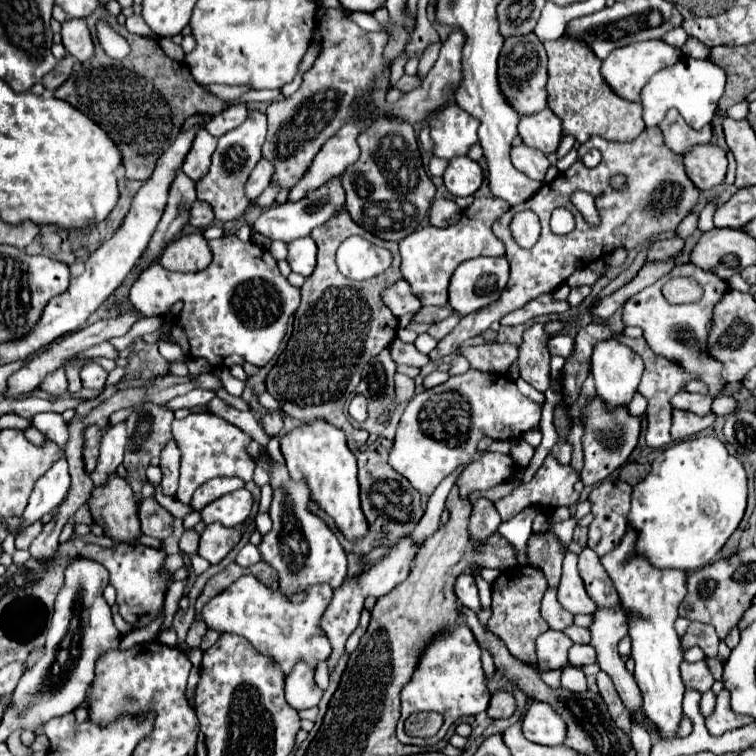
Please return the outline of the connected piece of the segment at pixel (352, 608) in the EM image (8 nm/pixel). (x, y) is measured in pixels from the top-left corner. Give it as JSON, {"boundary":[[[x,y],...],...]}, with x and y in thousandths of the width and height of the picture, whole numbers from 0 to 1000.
{"boundary":[[[542,712],[537,714],[529,714],[526,720],[521,720],[516,725],[516,730],[500,741],[497,746],[492,746],[489,751],[484,751],[481,757],[471,759],[471,762],[460,762],[458,770],[452,770],[452,775],[447,775],[447,780],[442,780],[442,788],[439,788],[439,796],[434,799],[429,815],[426,815],[426,833],[431,836],[437,852],[439,852],[439,865],[434,870],[434,889],[439,892],[447,873],[452,870],[455,865],[455,852],[460,847],[460,841],[474,831],[474,820],[476,820],[476,807],[481,804],[481,796],[487,788],[505,788],[505,786],[513,786],[521,775],[526,775],[542,757],[542,746],[548,741],[548,733],[550,733],[550,722],[545,720]]]}

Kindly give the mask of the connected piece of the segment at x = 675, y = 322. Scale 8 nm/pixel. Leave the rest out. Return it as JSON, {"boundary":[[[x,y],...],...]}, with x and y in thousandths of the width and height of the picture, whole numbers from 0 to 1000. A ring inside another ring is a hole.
{"boundary":[[[913,347],[894,349],[886,362],[881,362],[878,368],[873,368],[862,378],[852,381],[849,386],[839,389],[825,402],[823,423],[825,423],[828,431],[847,431],[852,437],[852,447],[857,450],[860,460],[868,468],[881,471],[881,474],[897,479],[910,492],[923,495],[926,503],[931,503],[937,508],[939,521],[942,524],[950,524],[952,516],[955,516],[955,511],[958,511],[958,505],[952,503],[955,484],[937,471],[937,466],[934,466],[934,442],[937,442],[939,423],[942,423],[942,407],[958,392],[960,384],[963,384],[963,376],[958,370],[952,370],[947,362],[931,360],[923,352],[915,352]],[[894,365],[913,365],[913,368],[918,368],[931,381],[929,397],[926,399],[918,399],[918,402],[884,402],[881,394],[876,392],[876,378],[881,376],[881,370],[894,368]]]}

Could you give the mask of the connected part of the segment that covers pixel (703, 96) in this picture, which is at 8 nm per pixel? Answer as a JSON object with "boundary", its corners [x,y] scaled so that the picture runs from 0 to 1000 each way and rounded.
{"boundary":[[[902,74],[892,87],[884,87],[881,93],[873,93],[860,103],[860,108],[849,119],[849,143],[852,143],[852,161],[857,169],[870,167],[876,156],[881,156],[886,143],[894,143],[905,159],[918,167],[918,172],[926,172],[934,167],[947,143],[950,143],[950,130],[958,122],[960,111],[960,98],[955,90],[950,90],[942,82],[934,79],[921,79],[913,74]]]}

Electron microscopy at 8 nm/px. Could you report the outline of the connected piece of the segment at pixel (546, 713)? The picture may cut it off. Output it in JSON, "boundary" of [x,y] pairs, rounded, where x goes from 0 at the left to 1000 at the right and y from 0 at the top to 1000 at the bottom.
{"boundary":[[[701,929],[690,947],[690,968],[701,981],[738,987],[746,981],[746,952],[720,929]]]}

